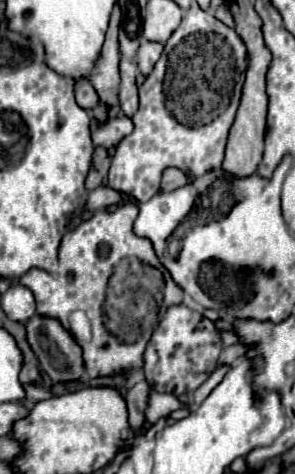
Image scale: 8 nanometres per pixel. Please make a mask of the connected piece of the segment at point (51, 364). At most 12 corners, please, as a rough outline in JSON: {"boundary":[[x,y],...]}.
{"boundary":[[34,314],[26,336],[54,382],[82,376],[82,350],[60,322]]}

